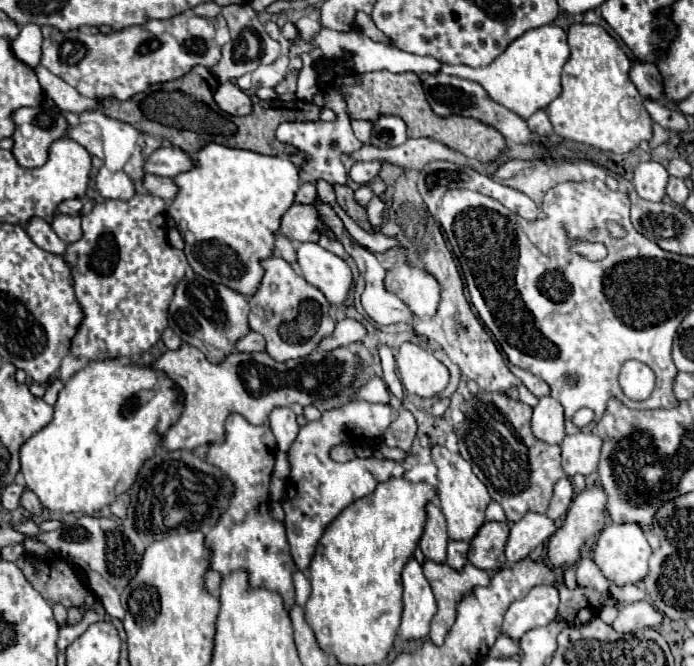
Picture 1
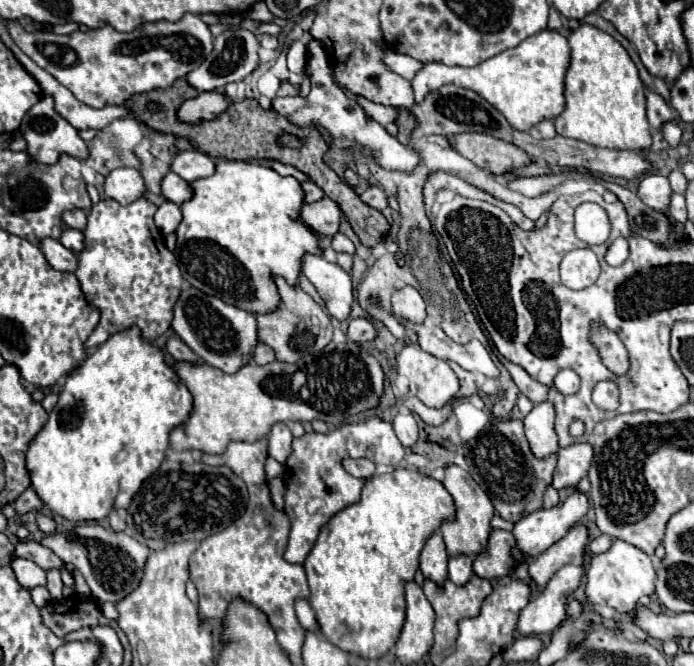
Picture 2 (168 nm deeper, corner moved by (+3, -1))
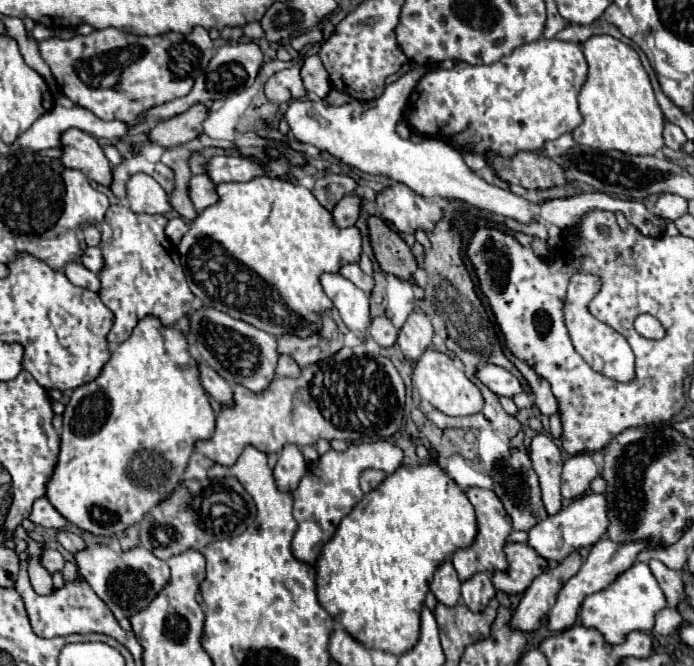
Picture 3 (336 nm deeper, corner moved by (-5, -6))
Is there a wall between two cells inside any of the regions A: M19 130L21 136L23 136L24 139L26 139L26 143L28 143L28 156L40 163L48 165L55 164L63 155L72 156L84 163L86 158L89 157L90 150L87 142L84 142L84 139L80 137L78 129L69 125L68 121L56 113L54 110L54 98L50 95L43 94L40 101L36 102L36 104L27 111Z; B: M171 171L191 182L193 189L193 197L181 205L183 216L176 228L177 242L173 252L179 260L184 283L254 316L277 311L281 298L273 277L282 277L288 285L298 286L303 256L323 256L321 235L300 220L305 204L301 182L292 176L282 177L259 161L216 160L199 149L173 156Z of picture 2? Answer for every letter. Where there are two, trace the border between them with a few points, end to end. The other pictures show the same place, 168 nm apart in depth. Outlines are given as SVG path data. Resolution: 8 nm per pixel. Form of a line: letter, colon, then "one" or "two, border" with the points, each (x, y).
A: one
B: two, border (217, 160), (212, 174), (196, 178), (191, 182)

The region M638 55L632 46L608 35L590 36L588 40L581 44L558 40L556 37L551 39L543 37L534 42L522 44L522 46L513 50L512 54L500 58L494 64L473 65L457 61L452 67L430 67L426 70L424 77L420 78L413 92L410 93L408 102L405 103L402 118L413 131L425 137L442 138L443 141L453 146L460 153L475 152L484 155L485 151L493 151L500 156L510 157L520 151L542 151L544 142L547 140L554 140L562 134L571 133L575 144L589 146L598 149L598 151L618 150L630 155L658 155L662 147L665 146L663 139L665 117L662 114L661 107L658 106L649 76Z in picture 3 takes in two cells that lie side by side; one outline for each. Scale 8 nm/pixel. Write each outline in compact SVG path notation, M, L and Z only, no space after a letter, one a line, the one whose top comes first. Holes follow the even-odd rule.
M608 35L590 36L580 45L588 72L577 97L583 119L571 132L574 143L598 151L618 150L639 156L660 154L665 146L665 117L637 51L629 44Z
M543 37L522 44L494 64L473 65L457 61L452 67L428 68L410 93L402 118L413 131L425 137L442 138L460 153L484 155L485 151L493 151L510 157L520 151L542 151L544 142L571 133L581 124L583 118L577 97L587 72L588 65L579 43Z

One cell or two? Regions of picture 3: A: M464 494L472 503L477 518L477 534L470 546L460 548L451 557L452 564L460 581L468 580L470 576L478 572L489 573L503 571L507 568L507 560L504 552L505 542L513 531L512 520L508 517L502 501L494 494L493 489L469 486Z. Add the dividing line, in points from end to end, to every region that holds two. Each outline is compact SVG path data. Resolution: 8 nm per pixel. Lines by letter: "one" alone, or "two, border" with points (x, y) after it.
A: one

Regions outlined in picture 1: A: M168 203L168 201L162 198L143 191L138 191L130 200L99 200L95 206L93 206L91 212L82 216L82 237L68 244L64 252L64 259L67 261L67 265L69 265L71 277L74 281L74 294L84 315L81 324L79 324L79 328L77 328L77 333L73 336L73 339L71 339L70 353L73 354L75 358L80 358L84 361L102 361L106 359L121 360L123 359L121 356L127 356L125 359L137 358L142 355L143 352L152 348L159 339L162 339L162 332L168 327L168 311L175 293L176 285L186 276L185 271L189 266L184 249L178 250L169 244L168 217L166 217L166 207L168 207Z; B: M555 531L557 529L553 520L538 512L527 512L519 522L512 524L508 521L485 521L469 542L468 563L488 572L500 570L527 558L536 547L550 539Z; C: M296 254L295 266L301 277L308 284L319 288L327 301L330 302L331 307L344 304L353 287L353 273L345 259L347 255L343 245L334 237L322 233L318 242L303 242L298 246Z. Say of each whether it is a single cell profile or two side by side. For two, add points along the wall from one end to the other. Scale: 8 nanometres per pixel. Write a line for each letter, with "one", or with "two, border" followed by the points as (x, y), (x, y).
A: one
B: two, border (510, 524), (508, 535), (503, 544), (503, 558), (506, 564)
C: two, border (317, 242), (331, 251), (344, 258)

